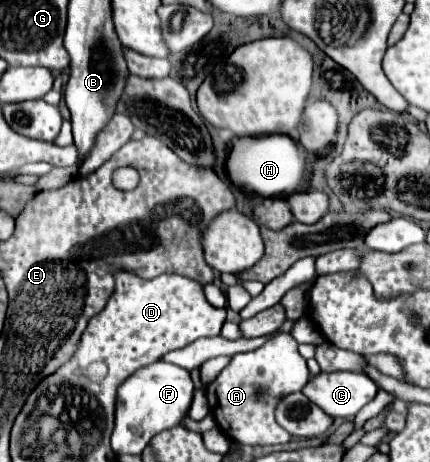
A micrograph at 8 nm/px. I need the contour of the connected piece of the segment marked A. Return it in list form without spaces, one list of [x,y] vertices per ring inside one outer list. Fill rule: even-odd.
[[[290,333],[270,337],[260,349],[232,355],[230,363],[206,387],[210,411],[218,427],[242,445],[278,445],[288,443],[290,435],[280,429],[274,419],[274,409],[282,397],[302,391],[310,371],[306,359],[298,353],[298,343]]]

